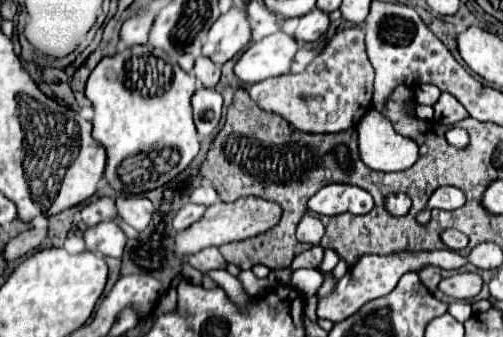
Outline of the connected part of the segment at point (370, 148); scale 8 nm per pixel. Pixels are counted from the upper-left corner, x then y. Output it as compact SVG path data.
M369 110L356 126L361 160L375 170L407 170L419 156L419 146L397 134L379 112Z

